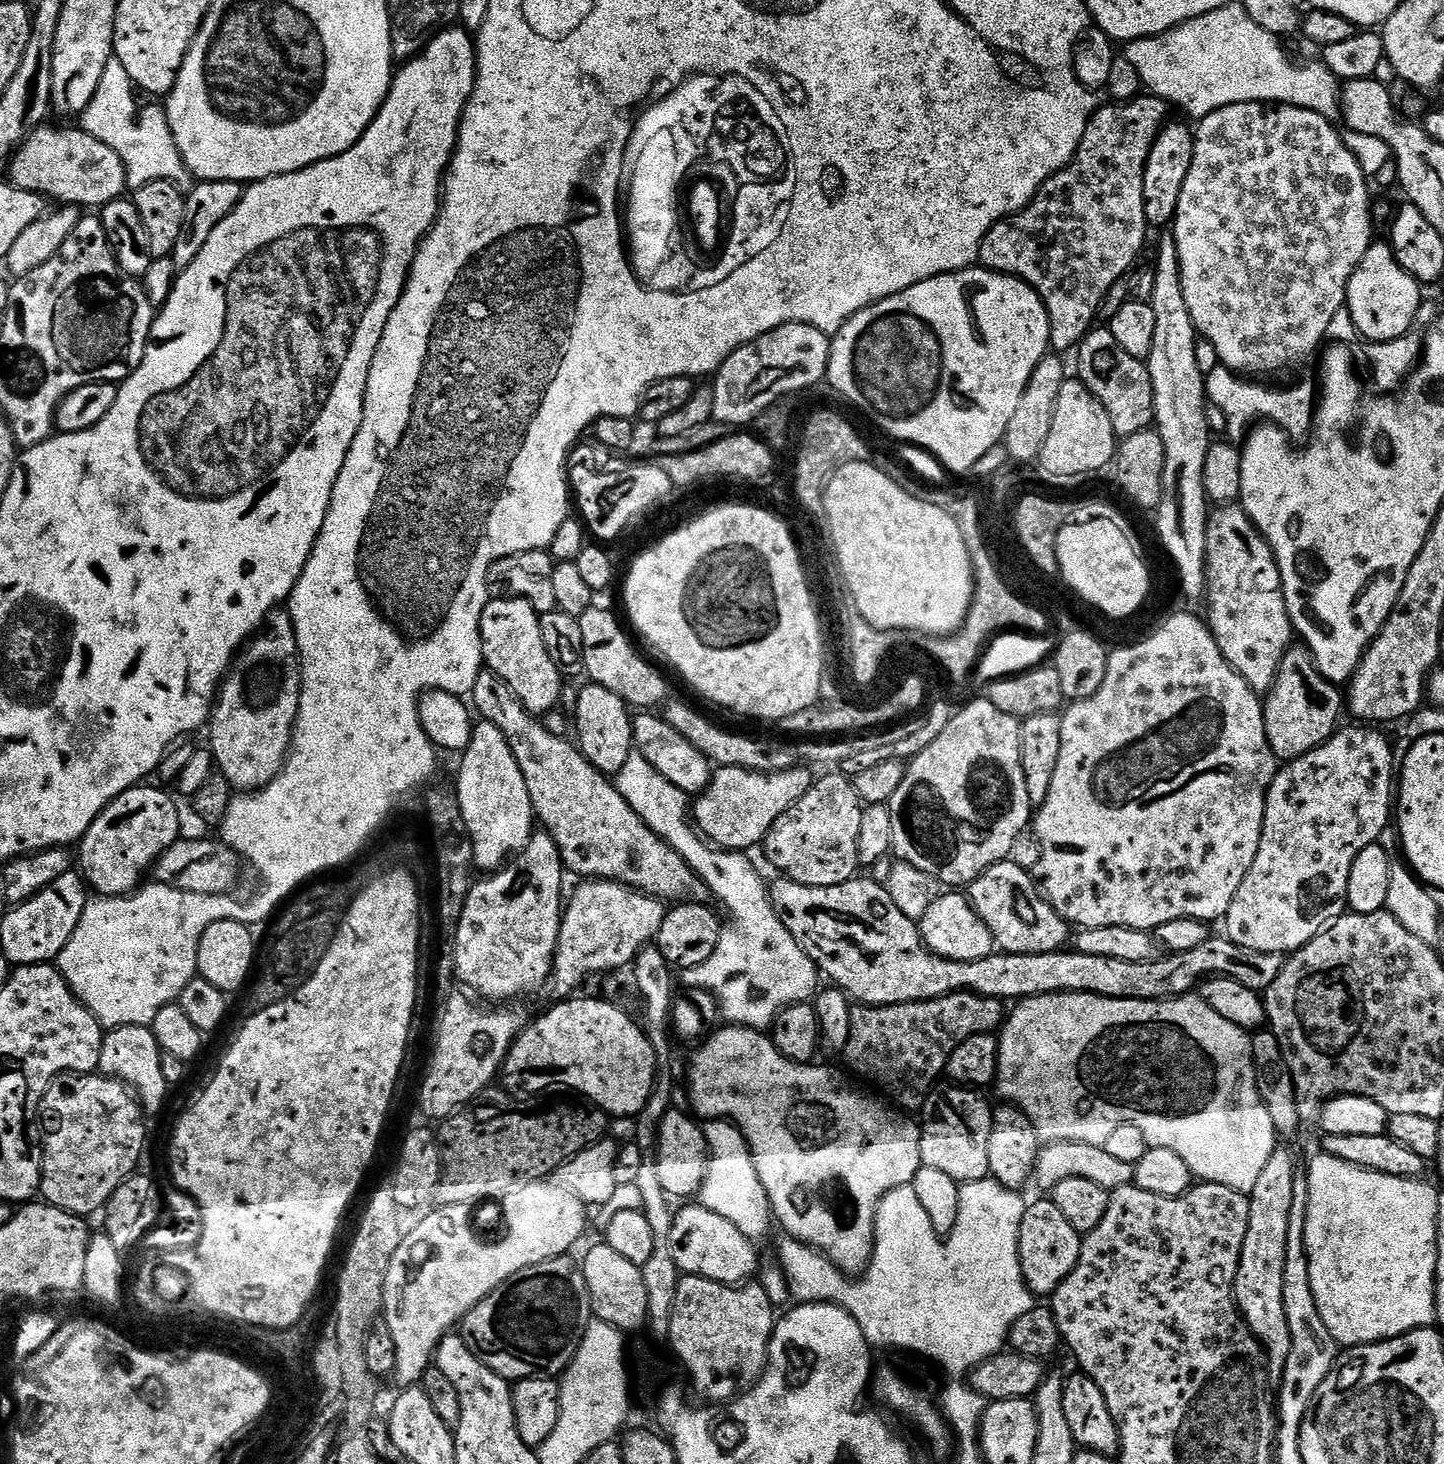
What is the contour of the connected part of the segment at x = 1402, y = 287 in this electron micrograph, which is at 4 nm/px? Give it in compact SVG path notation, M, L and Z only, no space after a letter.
M1373 242L1348 283L1346 310L1354 318L1357 329L1372 338L1397 340L1413 331L1416 315L1422 303L1422 285L1406 270L1402 270L1392 252L1391 243Z

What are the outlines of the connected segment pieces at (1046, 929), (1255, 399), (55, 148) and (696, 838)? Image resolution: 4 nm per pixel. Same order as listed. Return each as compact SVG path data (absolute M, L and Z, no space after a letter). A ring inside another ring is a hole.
M1012 858L999 860L997 864L990 865L978 878L974 878L966 888L968 901L974 906L978 918L982 918L982 922L990 928L995 947L1001 953L1046 954L1061 951L1070 940L1068 921L1063 920L1054 910L1054 906L1050 906L1048 899L1042 895L1037 877L1014 861Z
M1218 367L1213 372L1207 373L1206 376L1206 395L1222 415L1228 419L1228 432L1232 436L1243 437L1249 431L1253 422L1263 418L1265 421L1271 422L1284 429L1285 432L1293 437L1307 437L1314 427L1314 388L1308 384L1296 384L1293 388L1288 388L1285 392L1275 392L1272 388L1263 388L1263 383L1253 382L1251 379L1245 378L1237 373L1231 372L1229 368Z
M83 127L35 128L24 143L12 153L7 165L7 179L16 188L30 190L49 201L64 206L75 206L81 210L99 210L111 200L119 200L128 188L128 179L122 158L98 142Z
M633 754L626 758L626 764L622 766L620 772L615 773L614 783L622 798L630 802L630 806L658 834L673 850L682 854L682 858L702 878L702 882L711 890L713 897L724 903L724 908L736 919L736 928L725 927L718 938L718 950L702 962L702 966L683 969L683 987L701 988L708 991L719 1004L719 1015L727 1021L729 1025L741 1028L754 1028L757 1030L771 1029L775 1018L783 1008L789 1008L791 1004L803 1004L813 999L817 991L816 976L818 969L815 962L805 954L802 946L794 942L794 934L782 926L782 918L772 905L772 899L768 896L769 887L766 880L756 873L756 868L752 865L751 855L740 850L725 850L713 846L696 831L693 821L690 819L690 796L672 785L650 764L642 755Z

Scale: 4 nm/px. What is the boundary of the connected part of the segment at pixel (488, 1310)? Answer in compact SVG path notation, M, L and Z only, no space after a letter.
M571 1255L559 1256L538 1266L526 1266L518 1274L510 1274L507 1284L498 1286L474 1310L470 1310L462 1321L462 1335L476 1357L494 1374L504 1380L515 1382L531 1376L559 1377L576 1357L584 1327L593 1319L592 1299L588 1297L588 1283L581 1265L572 1261Z

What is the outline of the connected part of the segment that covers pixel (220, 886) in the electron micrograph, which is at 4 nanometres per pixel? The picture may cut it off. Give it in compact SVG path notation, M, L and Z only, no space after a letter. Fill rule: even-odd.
M187 838L175 840L156 859L156 863L150 869L155 883L165 884L174 890L182 890L190 894L229 895L235 889L232 887L240 880L242 858L229 844L216 840L187 840Z

